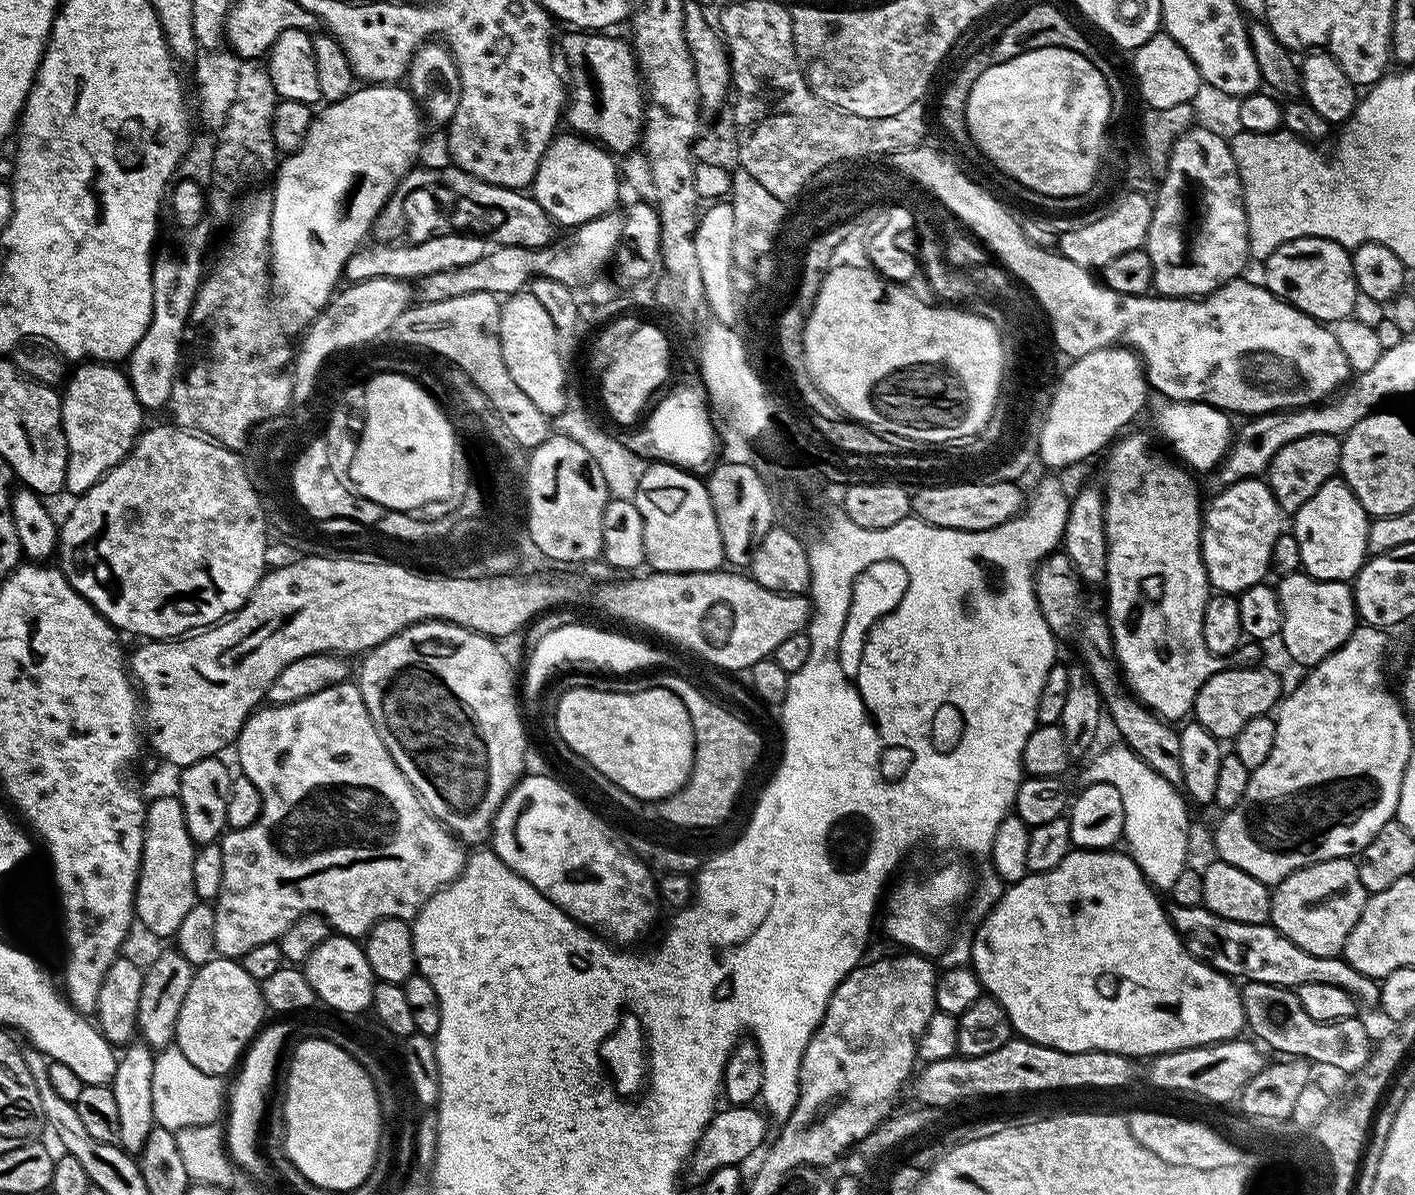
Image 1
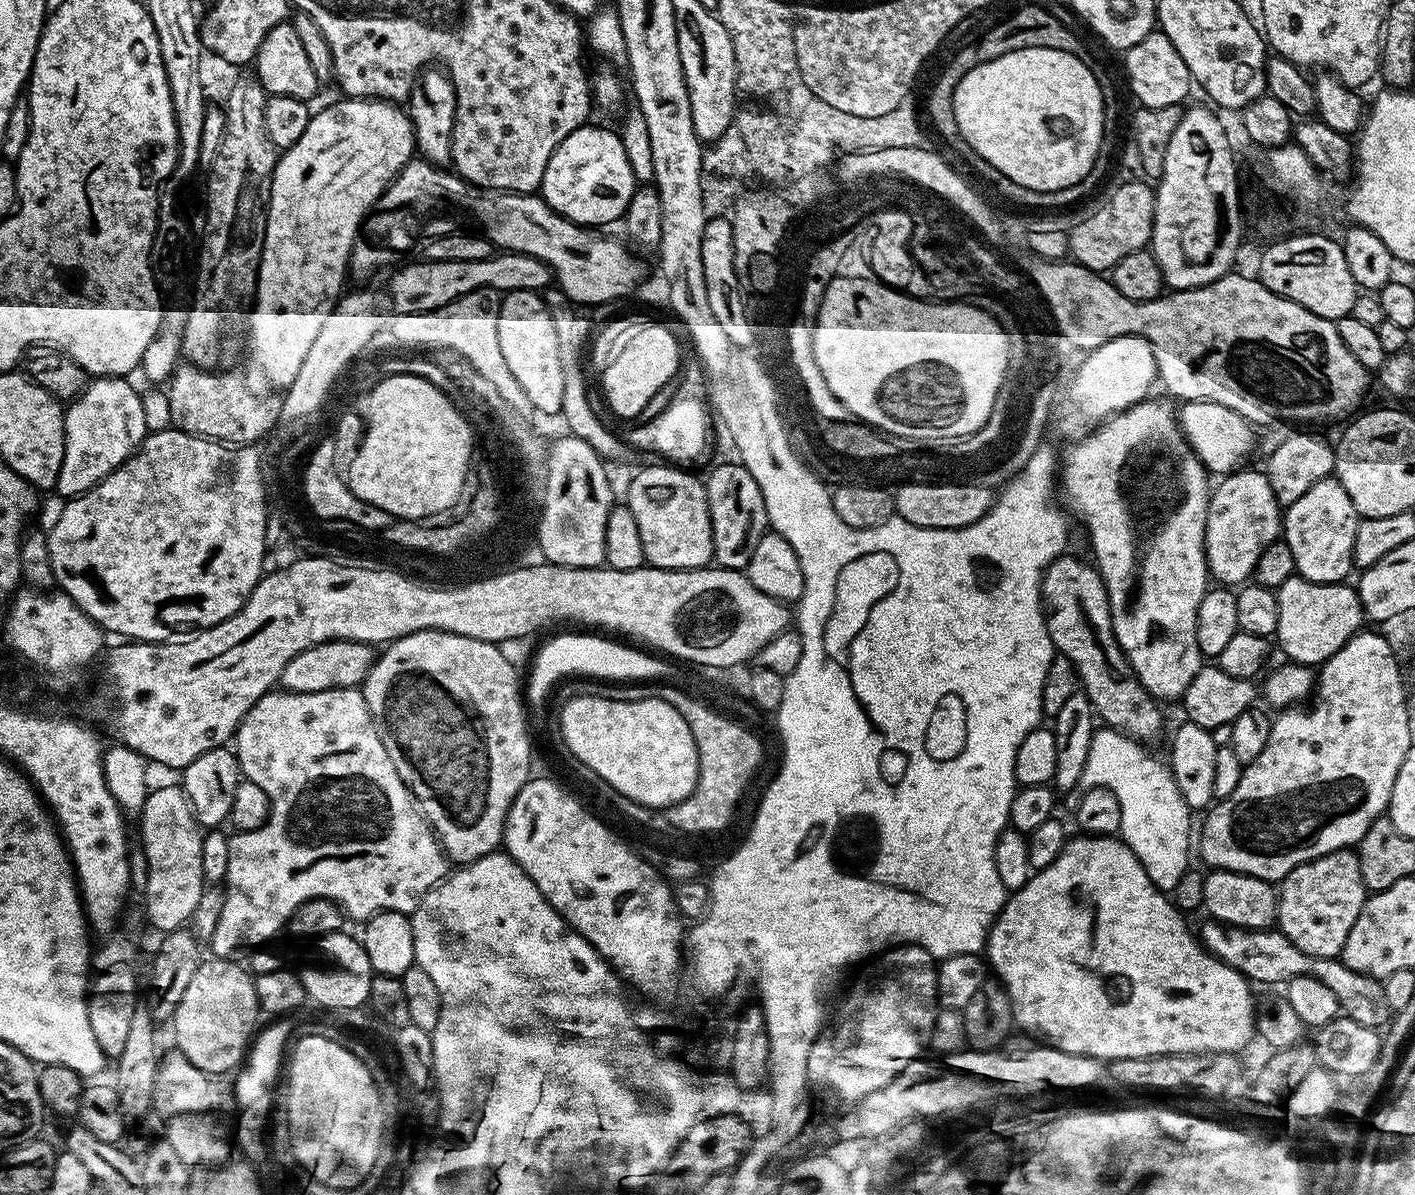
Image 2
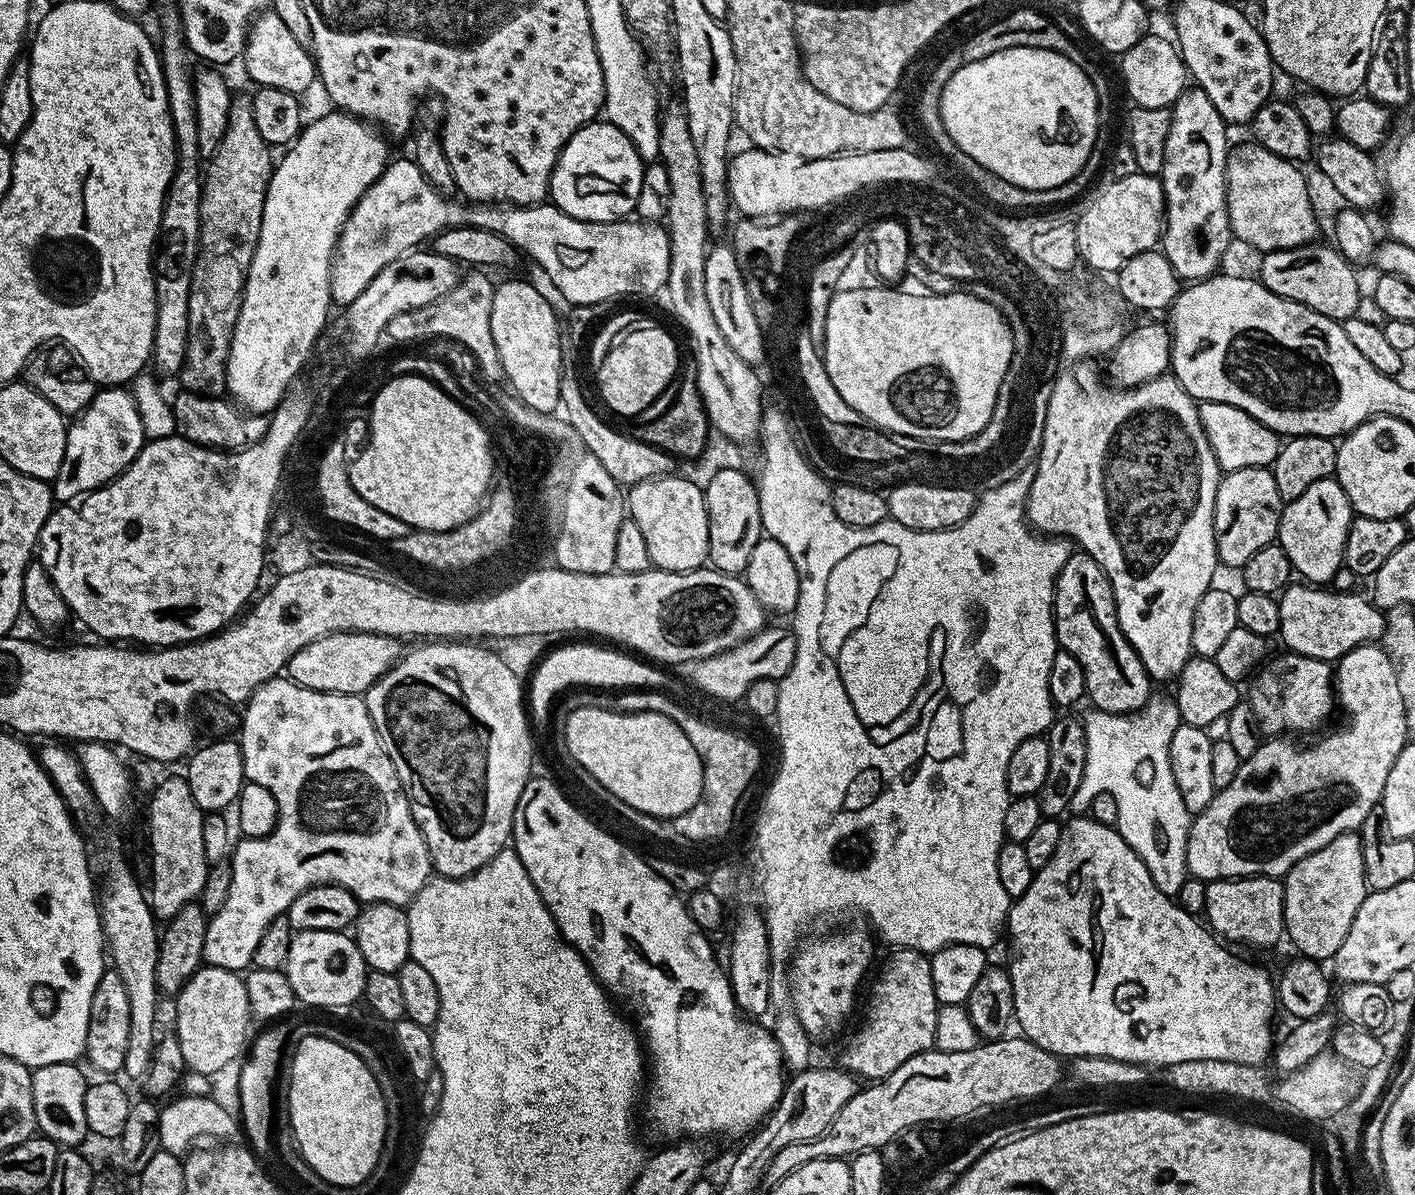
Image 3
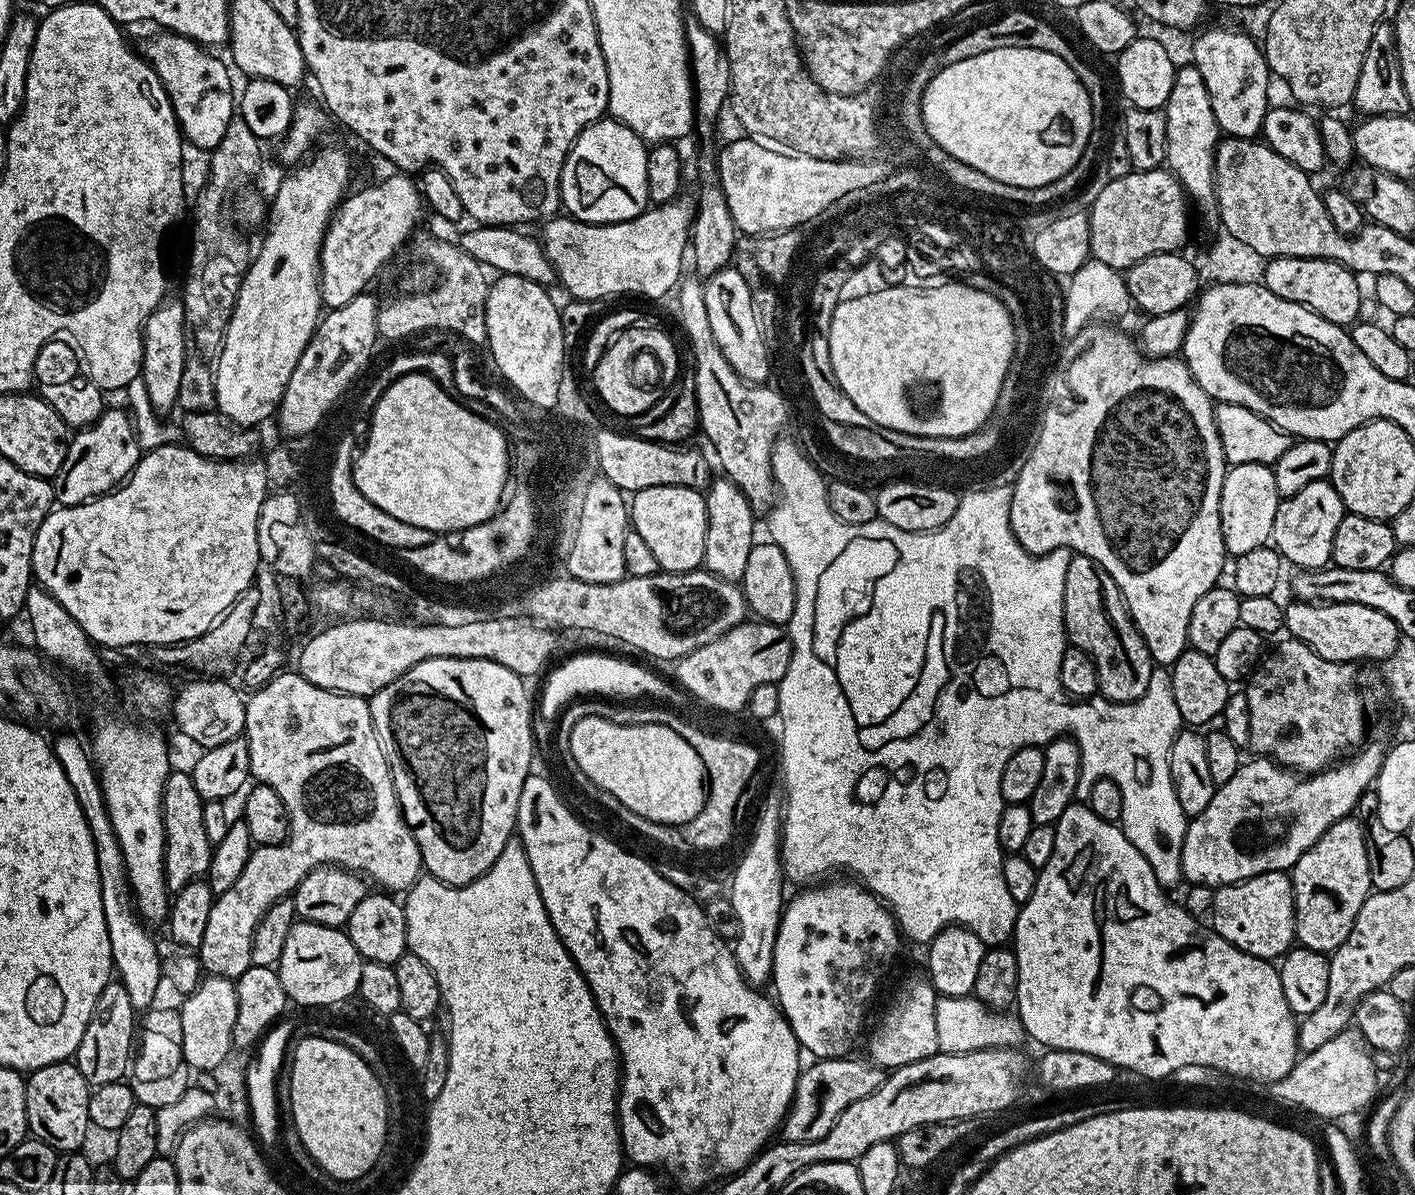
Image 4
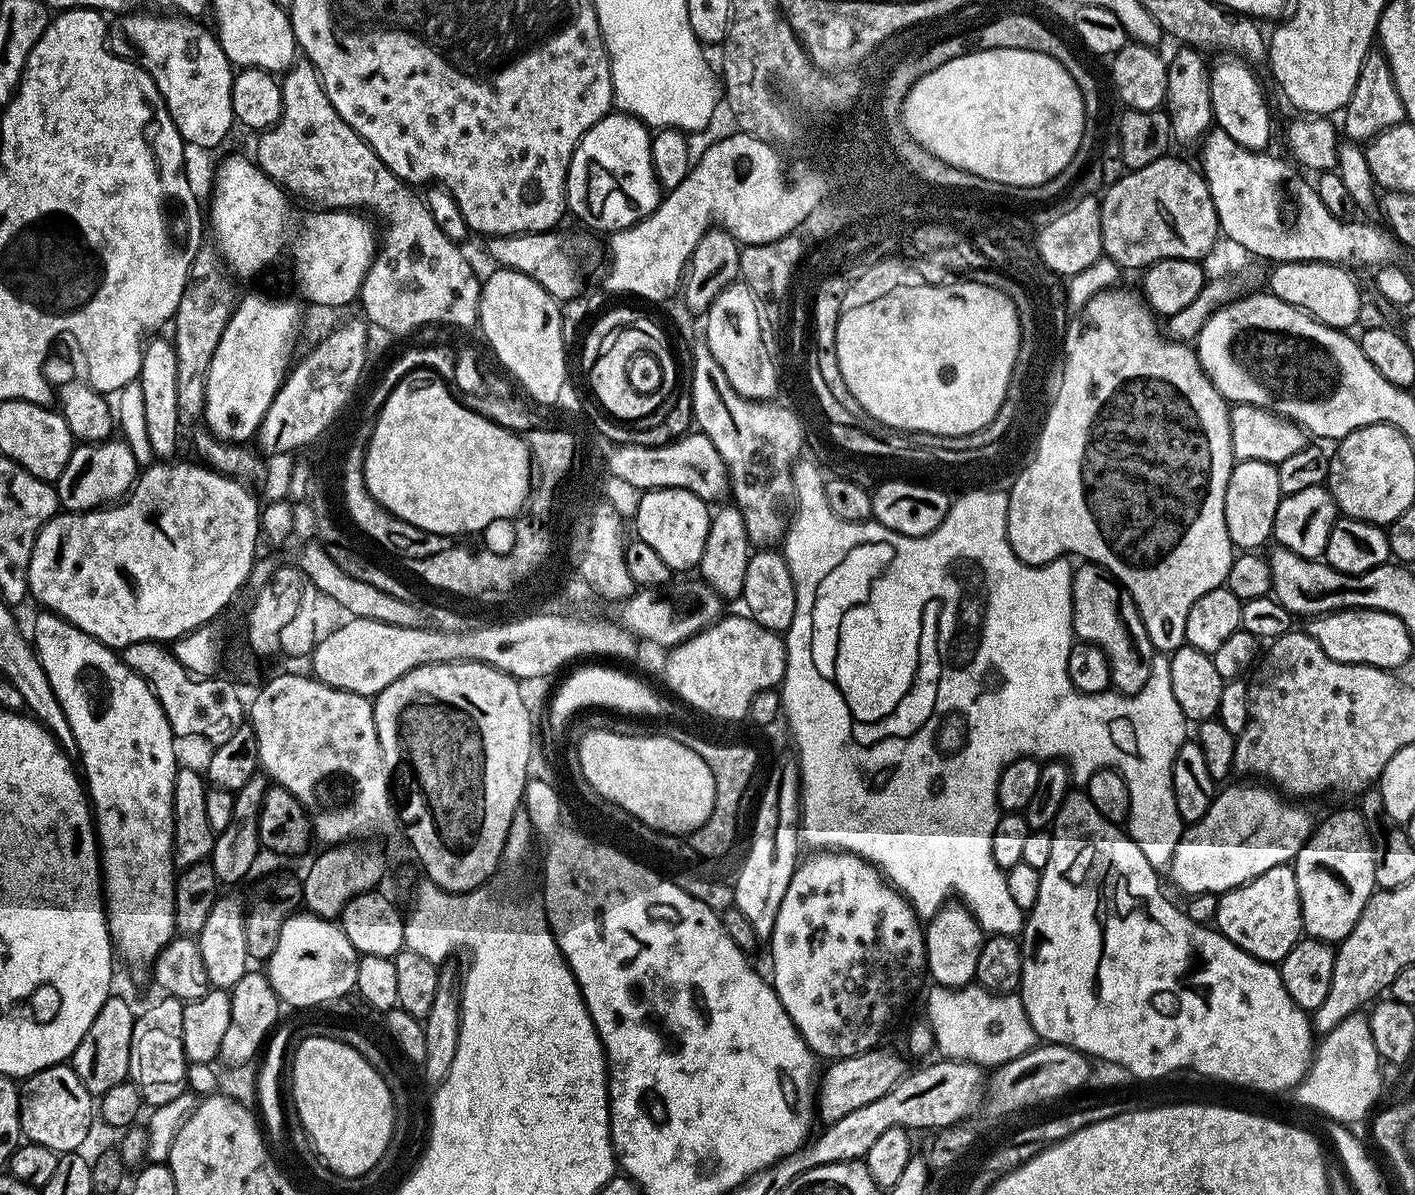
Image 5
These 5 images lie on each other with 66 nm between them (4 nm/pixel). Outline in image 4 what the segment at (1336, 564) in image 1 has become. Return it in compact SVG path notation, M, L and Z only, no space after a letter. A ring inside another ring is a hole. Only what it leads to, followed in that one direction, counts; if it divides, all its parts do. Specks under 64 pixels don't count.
M1310 482L1310 486L1298 490L1298 494L1281 499L1278 514L1274 514L1271 547L1275 548L1289 565L1297 564L1297 569L1315 570L1329 567L1334 533L1338 531L1338 522L1342 522L1345 514L1342 498L1331 482Z

